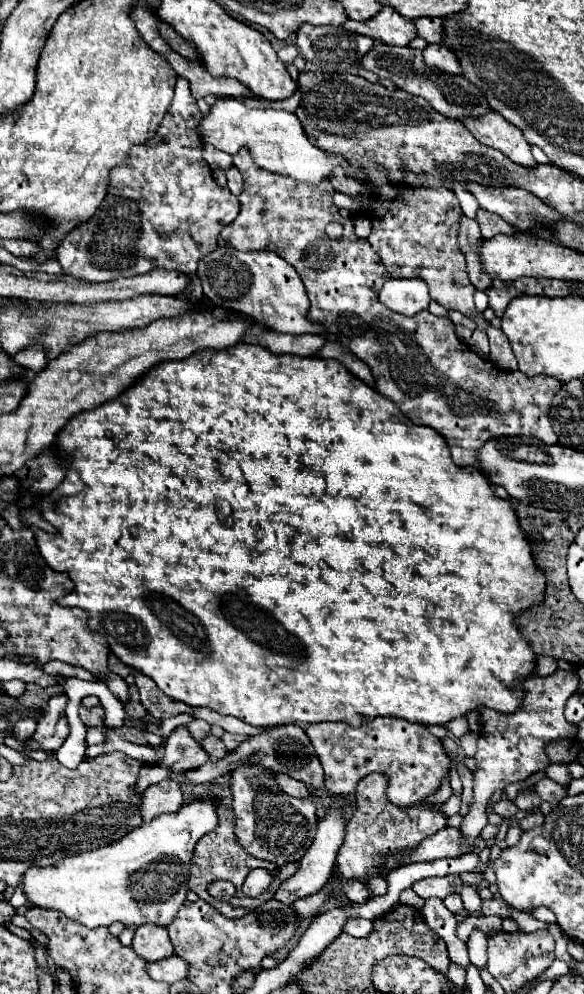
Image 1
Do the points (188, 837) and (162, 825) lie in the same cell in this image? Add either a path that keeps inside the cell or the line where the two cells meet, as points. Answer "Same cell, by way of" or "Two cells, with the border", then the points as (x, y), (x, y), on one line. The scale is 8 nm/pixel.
Same cell, by way of (181, 839)

